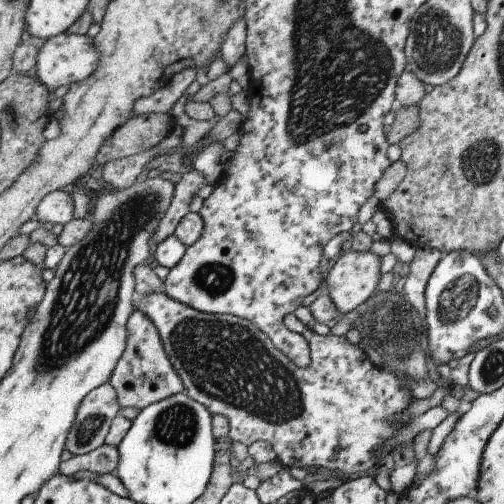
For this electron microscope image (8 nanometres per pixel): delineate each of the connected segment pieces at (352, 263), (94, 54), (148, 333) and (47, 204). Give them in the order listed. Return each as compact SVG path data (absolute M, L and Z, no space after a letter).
M344 250L331 262L325 279L328 295L342 315L377 291L380 258L370 251Z
M63 32L43 41L36 54L36 61L31 74L50 92L59 86L83 82L97 68L99 59L100 54L94 47L93 38L89 38L85 34Z
M135 309L131 316L128 316L126 322L126 345L119 360L115 363L115 368L112 370L108 381L115 389L120 409L123 409L125 406L131 406L131 408L139 408L141 410L151 403L166 399L184 390L180 378L163 350L160 334L156 331L155 325L151 320L147 318L147 315L144 315L144 312L141 312L139 309Z
M61 189L46 194L36 207L34 220L39 222L51 222L63 226L72 219L73 200L69 193Z

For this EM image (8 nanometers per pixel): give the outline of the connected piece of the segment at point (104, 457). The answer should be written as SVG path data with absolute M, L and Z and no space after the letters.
M105 444L84 455L73 455L66 461L60 461L57 466L62 475L71 475L77 470L89 470L97 474L114 472L118 463L118 449Z

